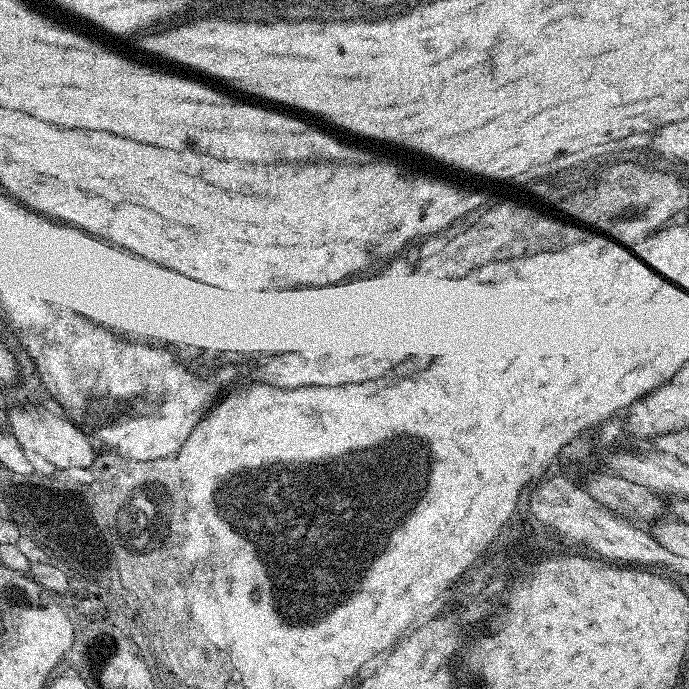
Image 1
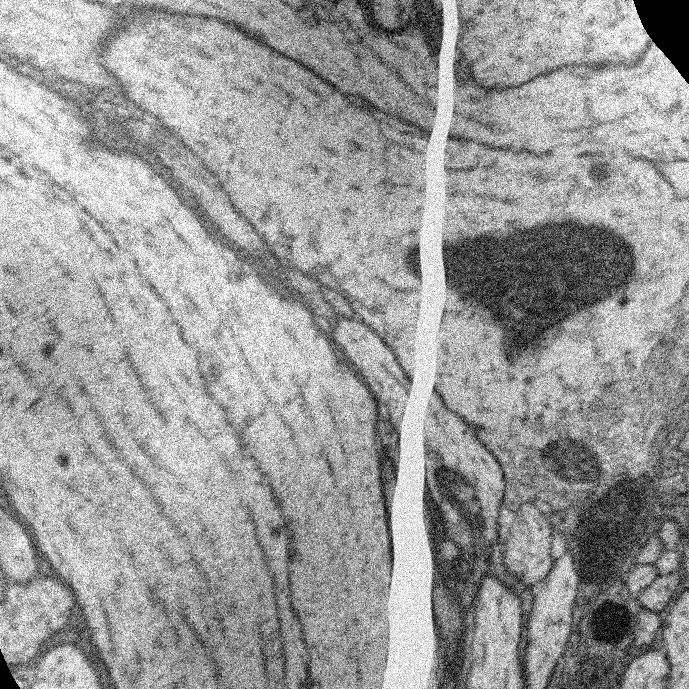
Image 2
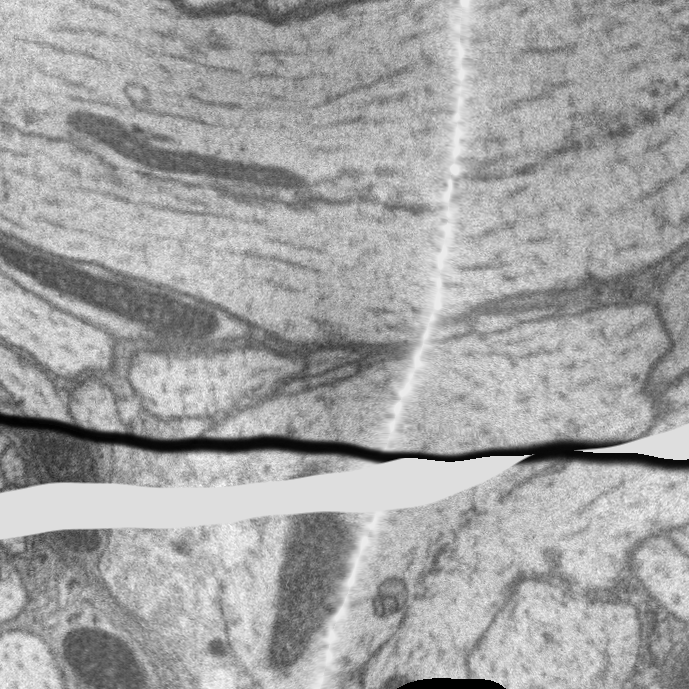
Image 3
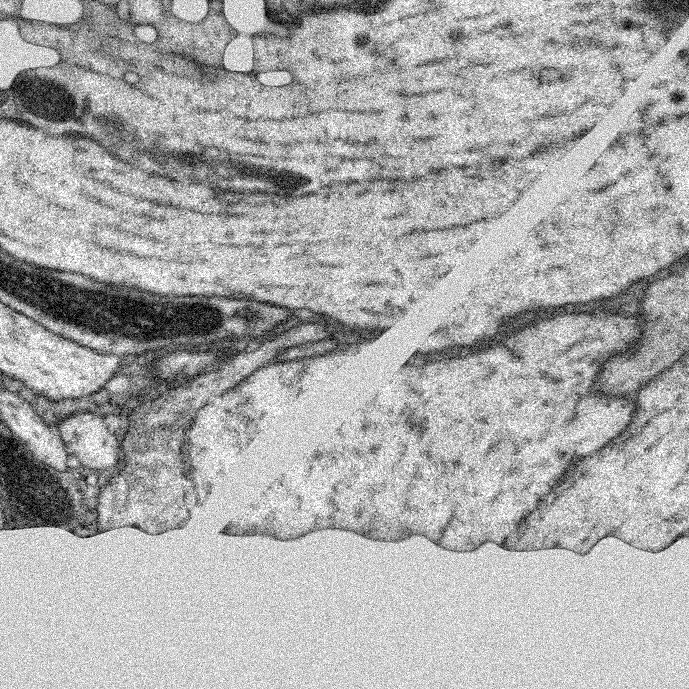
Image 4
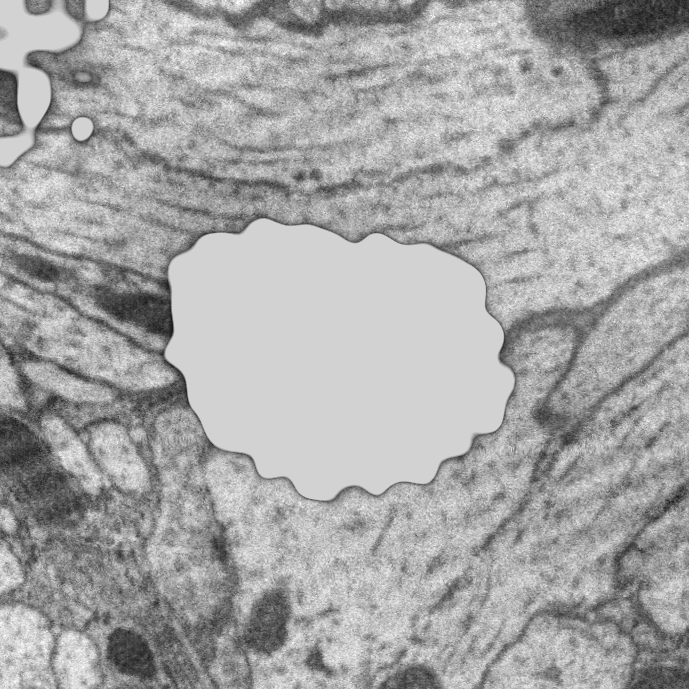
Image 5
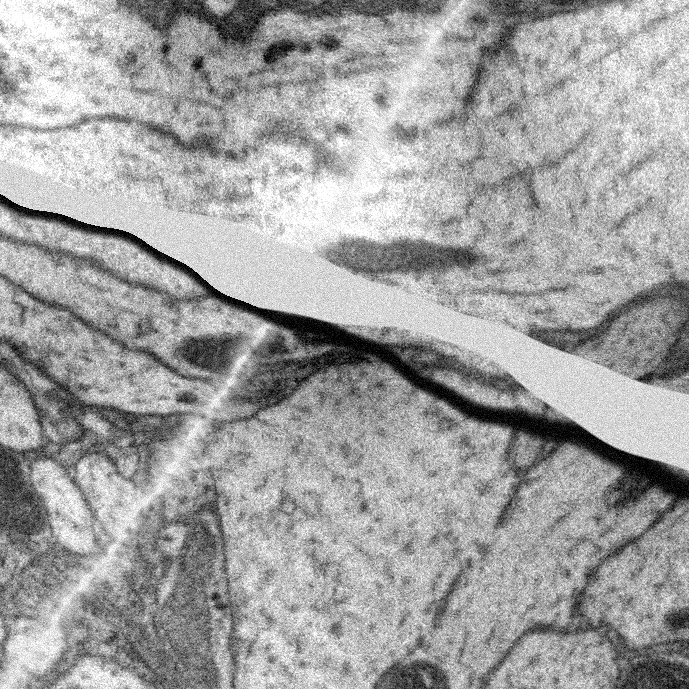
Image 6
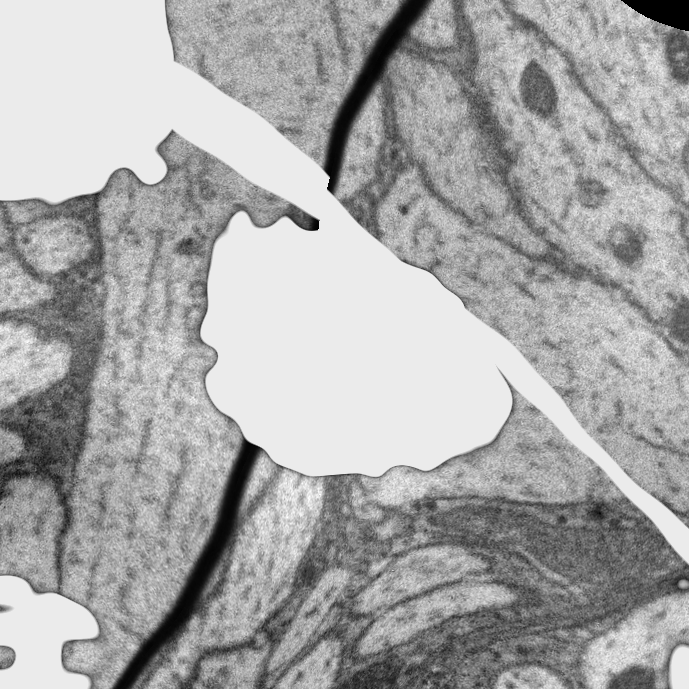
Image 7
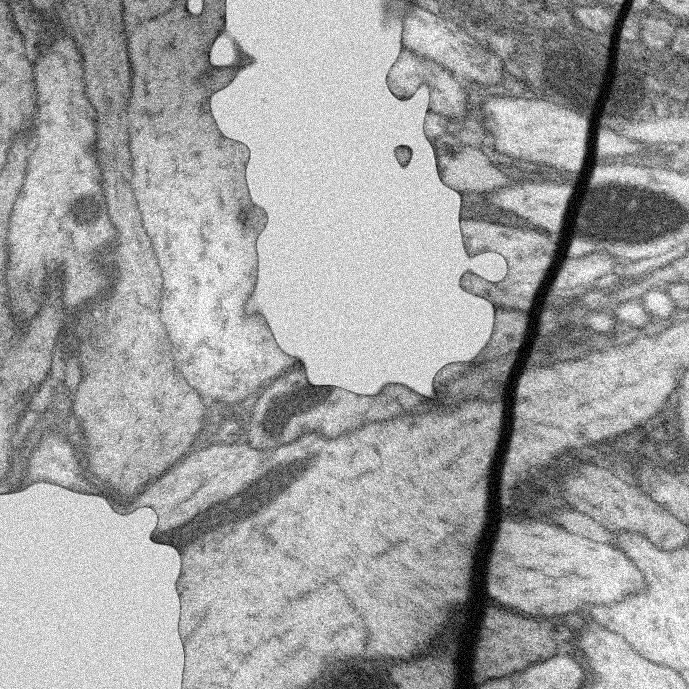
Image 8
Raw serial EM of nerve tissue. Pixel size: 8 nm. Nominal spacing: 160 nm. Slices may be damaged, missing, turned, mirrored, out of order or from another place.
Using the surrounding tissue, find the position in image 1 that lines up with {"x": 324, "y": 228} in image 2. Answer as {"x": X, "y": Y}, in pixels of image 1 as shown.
{"x": 461, "y": 397}

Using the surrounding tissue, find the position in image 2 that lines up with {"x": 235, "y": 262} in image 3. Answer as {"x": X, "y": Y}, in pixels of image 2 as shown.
{"x": 338, "y": 468}

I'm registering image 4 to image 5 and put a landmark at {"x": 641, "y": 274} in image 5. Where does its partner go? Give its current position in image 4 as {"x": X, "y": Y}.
{"x": 661, "y": 274}

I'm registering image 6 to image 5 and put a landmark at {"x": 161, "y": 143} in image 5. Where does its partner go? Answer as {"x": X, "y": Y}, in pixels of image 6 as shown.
{"x": 156, "y": 138}

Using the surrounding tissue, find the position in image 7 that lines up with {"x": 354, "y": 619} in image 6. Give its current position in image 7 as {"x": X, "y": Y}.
{"x": 619, "y": 382}

